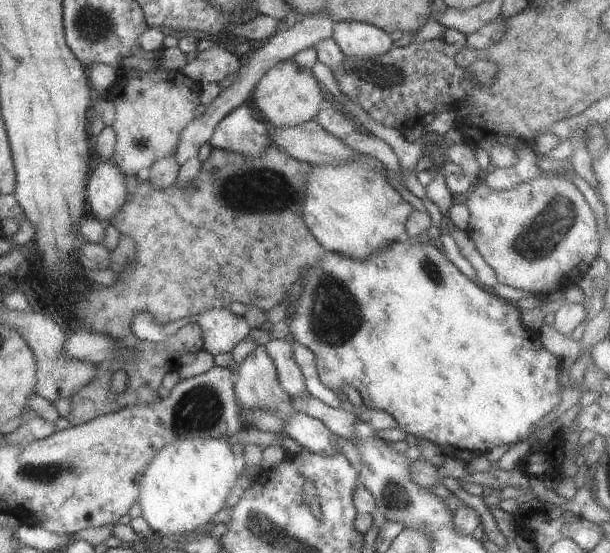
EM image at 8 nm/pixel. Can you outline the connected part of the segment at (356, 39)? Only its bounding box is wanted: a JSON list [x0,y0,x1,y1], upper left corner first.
[330,22,393,58]

